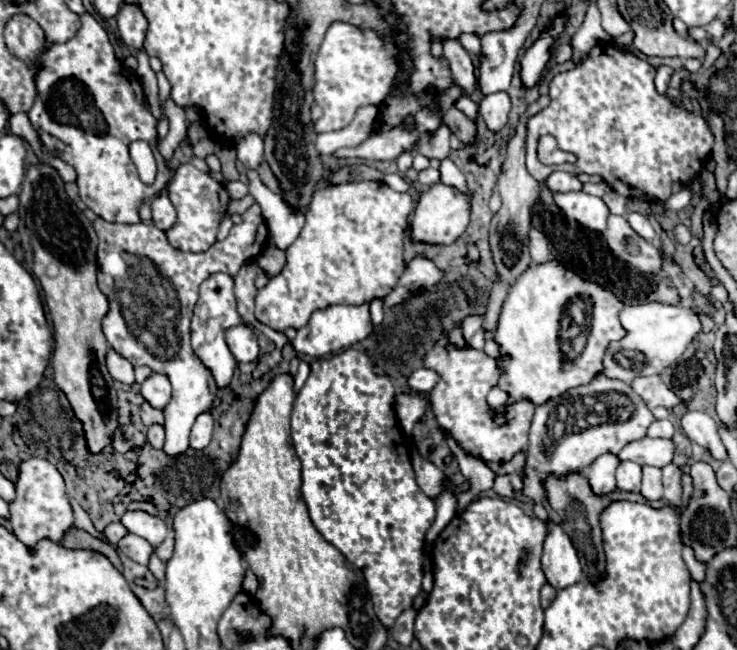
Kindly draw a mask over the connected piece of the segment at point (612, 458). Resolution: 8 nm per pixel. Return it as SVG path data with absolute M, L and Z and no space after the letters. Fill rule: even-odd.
M604 453L600 457L596 457L592 461L592 465L584 471L584 475L588 477L590 481L590 487L594 493L598 495L604 495L604 493L610 493L616 489L616 479L614 479L614 471L618 467L620 459L618 455L612 455L612 453Z

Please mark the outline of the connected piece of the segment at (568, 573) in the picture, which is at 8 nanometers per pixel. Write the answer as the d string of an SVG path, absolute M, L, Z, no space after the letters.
M548 521L548 535L544 539L542 569L544 569L548 583L554 585L556 589L564 589L568 585L574 585L584 577L582 567L580 567L580 559L576 555L572 541L568 539L566 531L554 521Z

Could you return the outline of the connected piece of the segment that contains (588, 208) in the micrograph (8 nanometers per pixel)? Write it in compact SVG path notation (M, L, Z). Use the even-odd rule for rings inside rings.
M584 191L552 193L552 197L554 197L554 203L564 211L566 217L576 219L580 225L584 225L592 231L606 229L606 217L610 211L600 197L588 195Z

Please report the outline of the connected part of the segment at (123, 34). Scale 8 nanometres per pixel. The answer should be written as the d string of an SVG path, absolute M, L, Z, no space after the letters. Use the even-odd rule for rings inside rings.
M126 3L118 13L118 31L120 39L138 51L144 47L144 35L148 29L148 19L140 11L140 3Z

